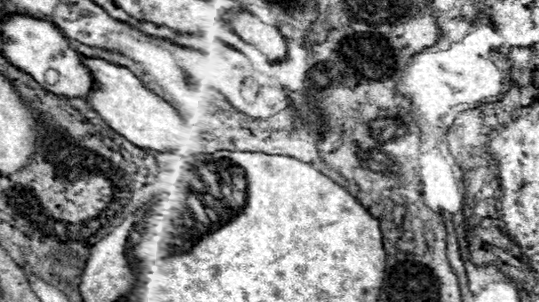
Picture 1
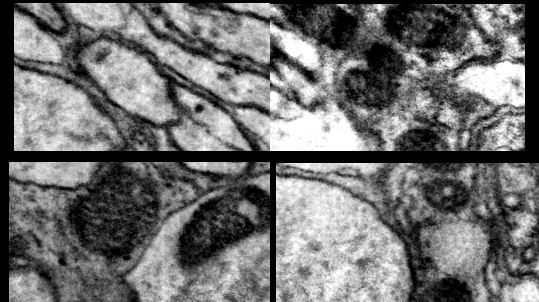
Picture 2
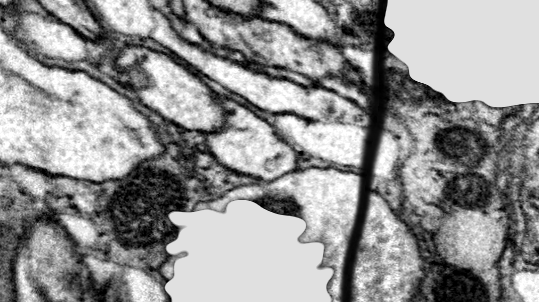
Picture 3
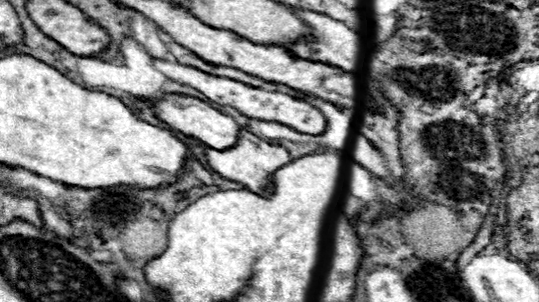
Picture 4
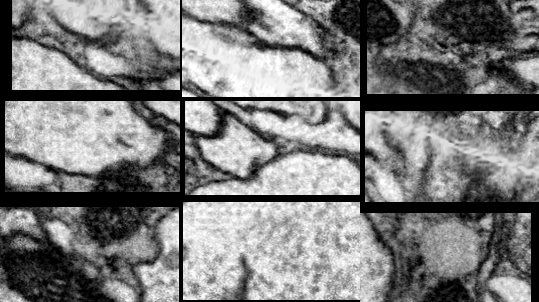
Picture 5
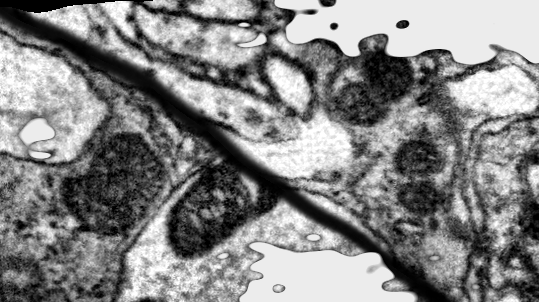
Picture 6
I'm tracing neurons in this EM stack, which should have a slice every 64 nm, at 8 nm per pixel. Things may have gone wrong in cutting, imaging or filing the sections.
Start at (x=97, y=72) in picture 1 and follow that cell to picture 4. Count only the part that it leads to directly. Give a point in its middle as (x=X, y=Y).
(x=251, y=164)

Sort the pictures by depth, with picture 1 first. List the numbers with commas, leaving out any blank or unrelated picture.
1, 6, 2, 3, 5, 4

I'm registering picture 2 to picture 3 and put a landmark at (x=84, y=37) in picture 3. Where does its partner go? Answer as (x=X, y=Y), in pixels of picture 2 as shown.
(x=58, y=36)

